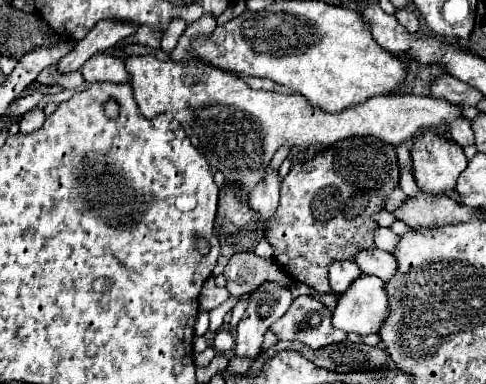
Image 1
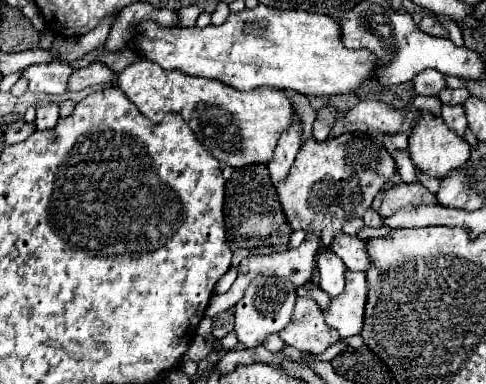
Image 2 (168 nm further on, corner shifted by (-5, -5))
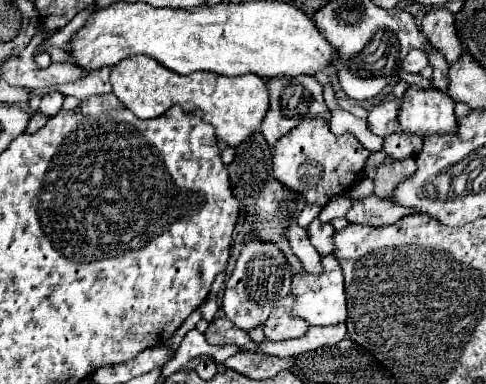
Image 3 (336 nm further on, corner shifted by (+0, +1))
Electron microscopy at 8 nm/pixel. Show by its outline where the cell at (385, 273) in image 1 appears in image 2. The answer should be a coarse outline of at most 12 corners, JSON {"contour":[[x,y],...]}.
{"contour":[[339,234],[331,244],[349,270],[367,270],[365,242]]}

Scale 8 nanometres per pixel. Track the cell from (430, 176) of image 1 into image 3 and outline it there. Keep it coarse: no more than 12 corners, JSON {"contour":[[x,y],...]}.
{"contour":[[410,86],[398,122],[416,136],[456,136],[454,100]]}

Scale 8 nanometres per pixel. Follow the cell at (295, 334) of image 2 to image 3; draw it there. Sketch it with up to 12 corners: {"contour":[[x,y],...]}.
{"contour":[[292,294],[278,300],[264,324],[268,340],[300,338],[310,324],[292,314]]}

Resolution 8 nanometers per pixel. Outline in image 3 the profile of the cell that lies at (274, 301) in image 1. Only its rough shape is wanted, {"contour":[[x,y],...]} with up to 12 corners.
{"contour":[[248,236],[222,310],[250,332],[290,294],[274,244]]}

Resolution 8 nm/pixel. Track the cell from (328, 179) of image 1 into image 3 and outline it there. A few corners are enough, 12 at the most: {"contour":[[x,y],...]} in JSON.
{"contour":[[324,118],[284,134],[278,182],[324,208],[362,176],[370,152]]}

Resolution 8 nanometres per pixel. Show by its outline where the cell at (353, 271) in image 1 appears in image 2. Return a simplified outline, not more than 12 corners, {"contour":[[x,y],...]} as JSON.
{"contour":[[327,248],[317,254],[319,286],[329,296],[345,288],[345,264]]}

